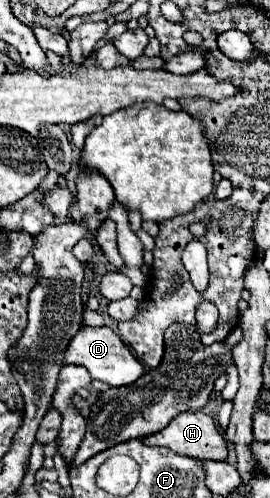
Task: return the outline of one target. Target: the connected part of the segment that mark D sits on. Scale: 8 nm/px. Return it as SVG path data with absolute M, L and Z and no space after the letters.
M84 327L80 329L74 339L70 341L64 361L68 365L84 365L92 379L104 381L110 387L122 387L122 385L132 385L136 379L140 379L146 373L146 367L140 365L140 361L130 353L130 349L122 343L122 339L110 329L110 327Z

